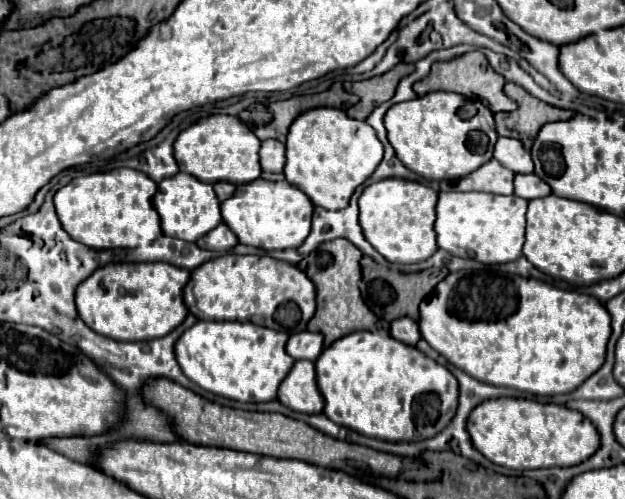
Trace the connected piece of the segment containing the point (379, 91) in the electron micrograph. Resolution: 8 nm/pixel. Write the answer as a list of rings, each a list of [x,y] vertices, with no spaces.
[[[404,63],[404,65],[396,65],[392,71],[380,75],[380,77],[372,77],[368,81],[358,81],[358,83],[344,83],[348,93],[358,95],[362,101],[372,101],[374,105],[380,105],[388,99],[392,99],[398,83],[402,77],[410,75],[414,71],[412,63]]]

